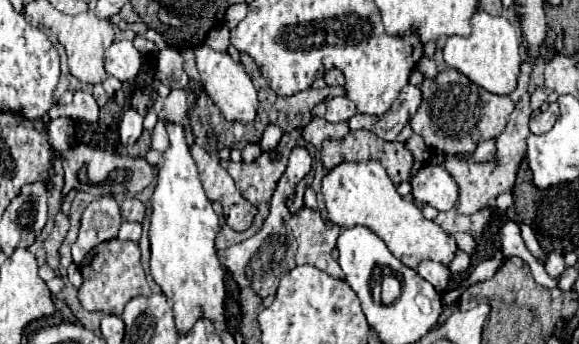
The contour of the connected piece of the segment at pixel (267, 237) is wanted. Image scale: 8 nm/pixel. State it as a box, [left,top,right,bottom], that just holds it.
[219,147,345,297]

